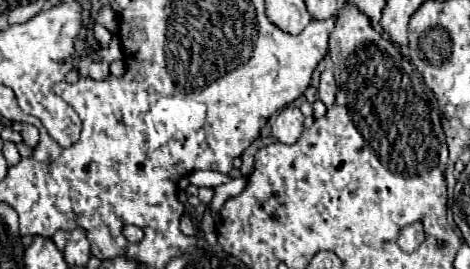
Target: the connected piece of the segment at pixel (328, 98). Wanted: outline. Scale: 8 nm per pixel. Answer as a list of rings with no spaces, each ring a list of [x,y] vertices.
[[[325,69],[319,81],[319,99],[327,105],[327,109],[335,103],[335,93],[337,93],[337,83],[333,79],[333,71]]]

